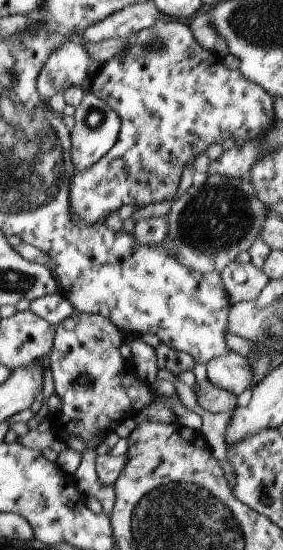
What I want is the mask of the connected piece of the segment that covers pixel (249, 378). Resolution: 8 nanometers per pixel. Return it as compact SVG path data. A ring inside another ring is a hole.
M228 351L206 364L207 380L214 386L227 390L233 395L239 395L244 390L252 390L255 384L255 374L248 358Z

